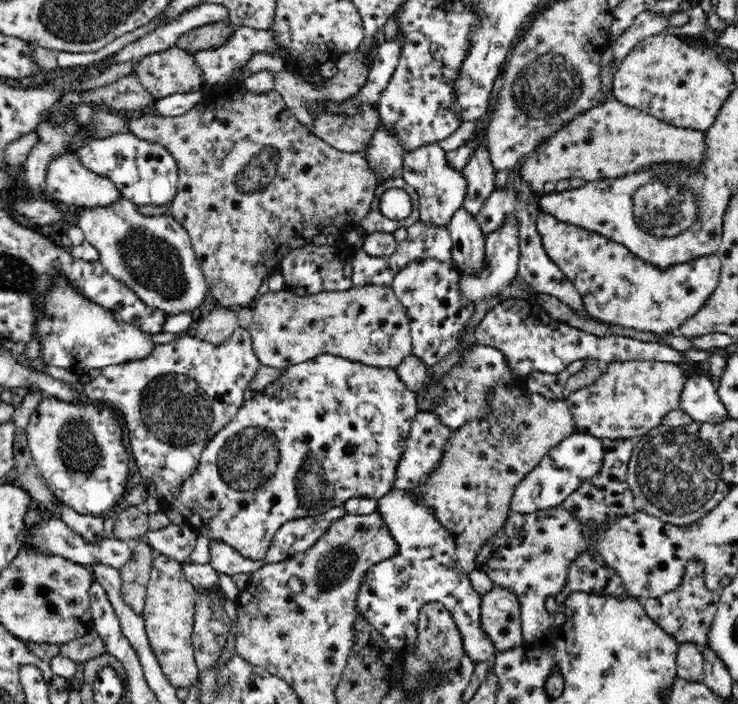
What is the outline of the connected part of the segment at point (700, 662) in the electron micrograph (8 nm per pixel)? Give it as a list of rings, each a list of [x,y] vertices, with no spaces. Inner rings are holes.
[[[680,643],[676,657],[677,677],[686,681],[702,683],[705,658],[703,646],[696,643]]]

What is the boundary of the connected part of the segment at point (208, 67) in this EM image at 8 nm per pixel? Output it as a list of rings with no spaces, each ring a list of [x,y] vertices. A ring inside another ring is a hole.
[[[242,26],[237,27],[232,36],[226,40],[226,44],[218,46],[218,48],[210,48],[210,50],[200,50],[200,52],[194,52],[192,56],[196,59],[196,62],[201,66],[203,73],[206,76],[206,82],[208,87],[226,85],[226,81],[233,72],[240,71],[240,69],[246,66],[246,63],[252,54],[270,54],[272,56],[282,56],[282,47],[278,45],[272,29],[268,30],[256,30],[250,27]]]

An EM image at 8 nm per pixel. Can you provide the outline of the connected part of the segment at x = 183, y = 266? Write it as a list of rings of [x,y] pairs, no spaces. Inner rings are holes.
[[[121,196],[108,206],[78,208],[74,220],[84,233],[84,238],[98,250],[99,261],[104,270],[130,287],[144,304],[160,309],[167,317],[188,312],[198,316],[197,310],[208,294],[208,285],[187,230],[169,213],[146,216],[138,213],[137,207],[131,200]]]

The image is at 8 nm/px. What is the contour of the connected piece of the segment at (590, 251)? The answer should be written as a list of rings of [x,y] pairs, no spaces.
[[[541,211],[536,219],[543,247],[552,262],[571,280],[576,290],[582,295],[583,307],[586,313],[602,323],[610,323],[634,329],[638,332],[650,332],[658,335],[667,333],[678,334],[678,330],[693,318],[704,307],[706,300],[718,286],[721,274],[721,260],[715,253],[699,256],[684,264],[673,264],[666,268],[654,266],[638,258],[623,244],[610,240],[597,232],[560,222],[555,216]]]

